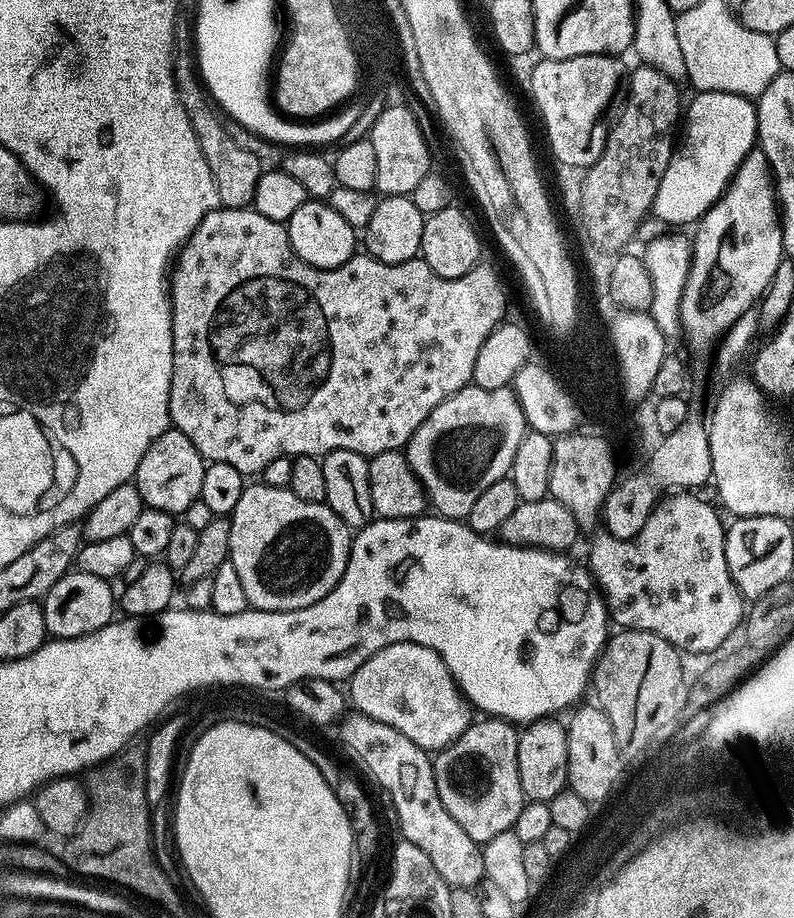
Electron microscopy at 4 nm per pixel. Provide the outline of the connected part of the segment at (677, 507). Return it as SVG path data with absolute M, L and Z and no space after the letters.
M688 490L665 495L634 538L619 540L607 534L594 537L588 544L586 567L617 629L658 634L684 654L712 654L741 627L746 616L746 597L738 590L730 566L726 566L725 521L720 521L719 514L696 496L699 495Z

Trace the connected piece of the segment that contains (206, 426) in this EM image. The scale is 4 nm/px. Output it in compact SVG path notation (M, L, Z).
M217 206L198 222L194 234L175 253L170 268L170 295L172 298L172 341L174 366L170 378L170 424L182 430L200 455L208 462L226 462L246 478L263 473L270 462L279 456L324 457L334 450L354 450L366 457L403 449L408 440L430 418L442 401L472 383L474 361L482 342L505 319L504 288L492 268L471 268L462 278L442 278L430 270L423 258L387 264L367 254L351 256L337 268L310 266L292 248L287 227L281 221L265 218L255 208L226 208Z

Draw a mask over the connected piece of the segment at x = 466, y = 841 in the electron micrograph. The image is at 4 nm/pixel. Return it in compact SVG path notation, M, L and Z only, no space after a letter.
M345 715L339 721L339 728L341 742L356 755L357 762L364 764L365 770L388 791L396 807L396 816L400 819L399 835L418 846L418 850L430 858L434 870L438 870L449 888L475 889L485 879L482 851L470 838L470 834L466 834L466 830L462 830L462 826L450 818L450 810L442 806L429 753L410 742L406 734L398 734L394 726L386 726L369 716Z

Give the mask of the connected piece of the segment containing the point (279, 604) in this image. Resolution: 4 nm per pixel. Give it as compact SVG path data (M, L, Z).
M257 482L257 484L249 483L242 490L242 498L238 498L238 506L234 506L234 510L230 514L230 550L228 551L228 560L234 566L234 570L238 570L238 578L242 581L249 609L257 608L267 612L302 610L306 606L326 598L326 594L330 594L330 590L334 590L334 586L340 581L342 574L346 570L346 562L350 558L350 550L352 549L352 538L353 533L344 525L342 518L338 518L338 514L334 514L334 510L328 508L327 503L302 502L302 498L298 498L298 494L294 494L289 487L279 488L263 482Z

